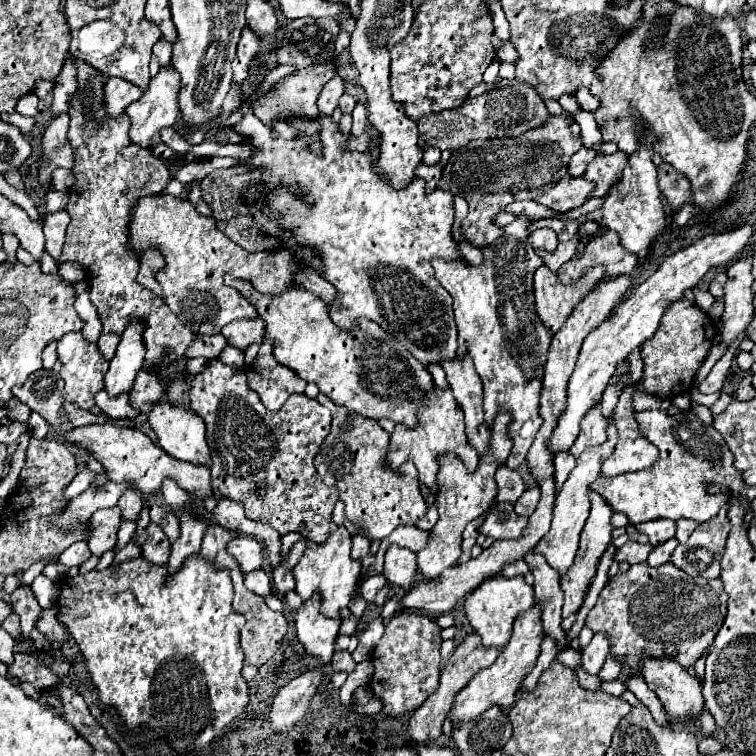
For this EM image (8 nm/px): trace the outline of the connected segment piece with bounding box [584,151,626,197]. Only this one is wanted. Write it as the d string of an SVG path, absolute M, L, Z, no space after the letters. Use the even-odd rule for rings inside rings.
M616 151L612 155L600 153L594 157L594 161L588 165L584 177L588 181L594 181L594 193L590 197L602 197L614 181L618 181L618 173L622 173L622 165L626 165L626 153Z

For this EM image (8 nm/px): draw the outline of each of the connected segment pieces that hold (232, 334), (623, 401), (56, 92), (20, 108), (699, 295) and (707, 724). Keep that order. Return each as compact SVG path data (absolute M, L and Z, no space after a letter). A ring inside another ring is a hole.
M260 317L232 321L226 327L222 327L220 333L226 337L228 345L238 347L242 351L246 349L246 345L264 341L264 321Z
M634 385L624 387L618 405L614 409L612 421L618 429L618 445L612 453L610 461L602 465L602 475L618 475L628 471L648 469L652 461L658 461L658 449L650 445L646 439L640 437L634 409L632 409L632 393L636 391Z
M68 57L68 61L64 63L60 75L54 79L54 89L52 89L52 113L62 113L62 111L68 111L68 99L70 95L76 91L76 65L74 61Z
M26 93L24 97L18 99L18 103L16 103L16 113L28 115L28 117L36 117L36 107L38 107L38 97L36 97L36 93Z
M694 289L694 295L696 295L696 305L702 309L702 311L708 311L712 307L712 303L716 301L710 291L702 291L702 289Z
M702 709L698 721L700 721L700 727L702 727L704 735L712 735L712 737L718 735L718 727L716 727L716 723L714 723L714 717L710 717L710 713L708 713L706 709Z

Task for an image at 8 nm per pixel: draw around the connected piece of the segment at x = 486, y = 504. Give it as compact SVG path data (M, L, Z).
M500 411L498 417L494 419L494 425L492 425L492 435L490 435L488 449L482 455L482 459L478 463L478 469L474 473L468 473L468 469L462 465L462 459L456 457L456 455L448 453L448 455L438 457L440 469L438 469L438 477L436 477L438 479L438 493L436 493L434 505L438 507L440 519L434 525L434 529L430 531L428 545L416 553L418 555L418 569L422 571L424 577L434 579L446 567L452 567L458 561L458 557L462 555L460 543L462 543L464 527L470 521L474 521L476 517L480 517L482 513L486 513L492 507L492 503L496 501L498 487L496 487L494 475L496 475L496 469L506 463L508 453L512 449L512 439L510 439L510 435L506 431L508 425L510 425L510 413Z

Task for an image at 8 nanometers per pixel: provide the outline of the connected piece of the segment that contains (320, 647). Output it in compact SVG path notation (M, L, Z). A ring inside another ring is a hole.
M316 591L308 601L300 605L294 621L296 621L298 641L306 647L306 653L316 657L322 665L328 665L334 653L340 621L324 617L320 613L320 605L322 605L322 595L318 595Z

